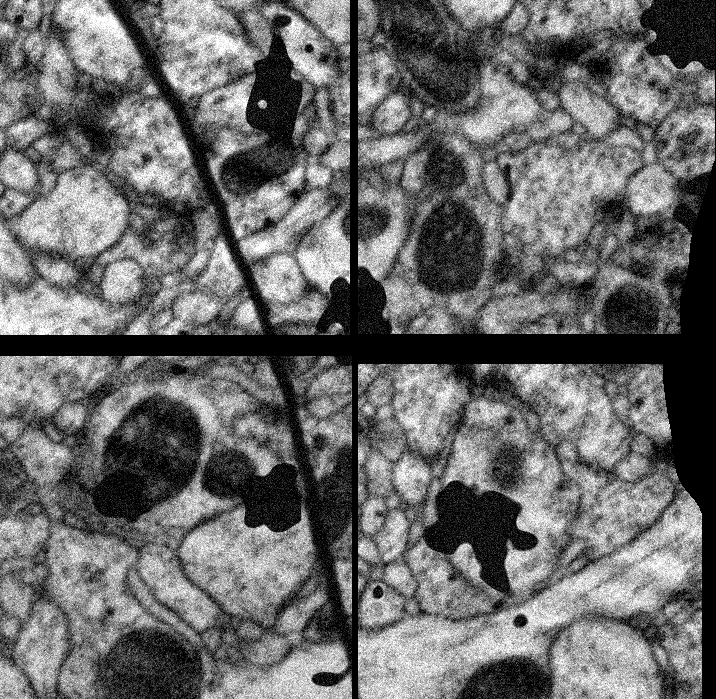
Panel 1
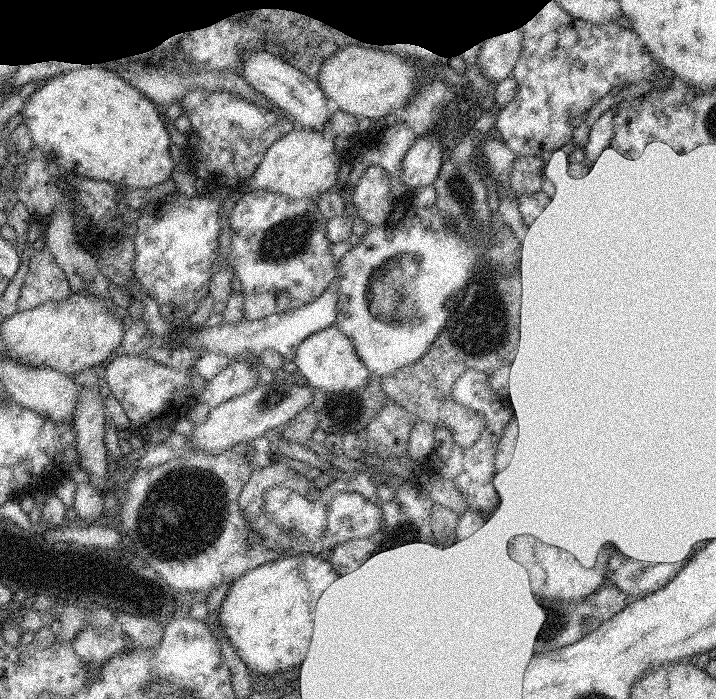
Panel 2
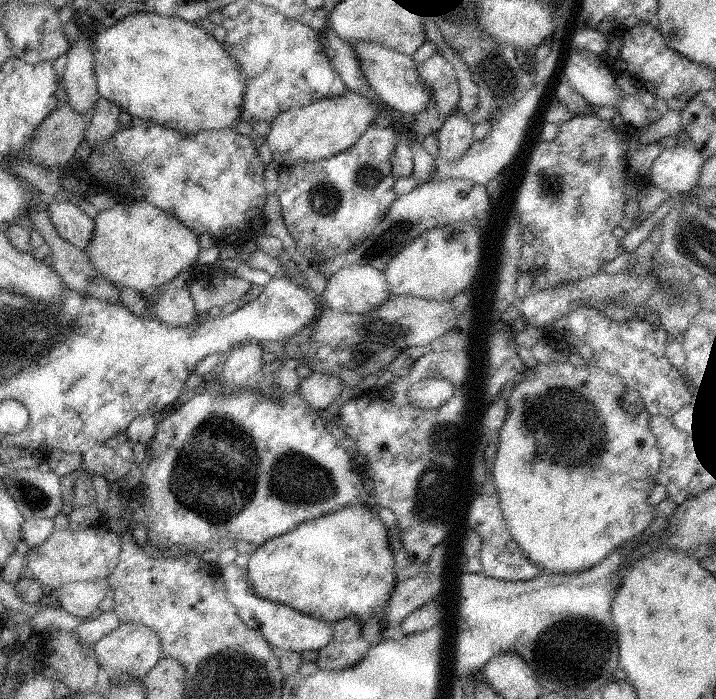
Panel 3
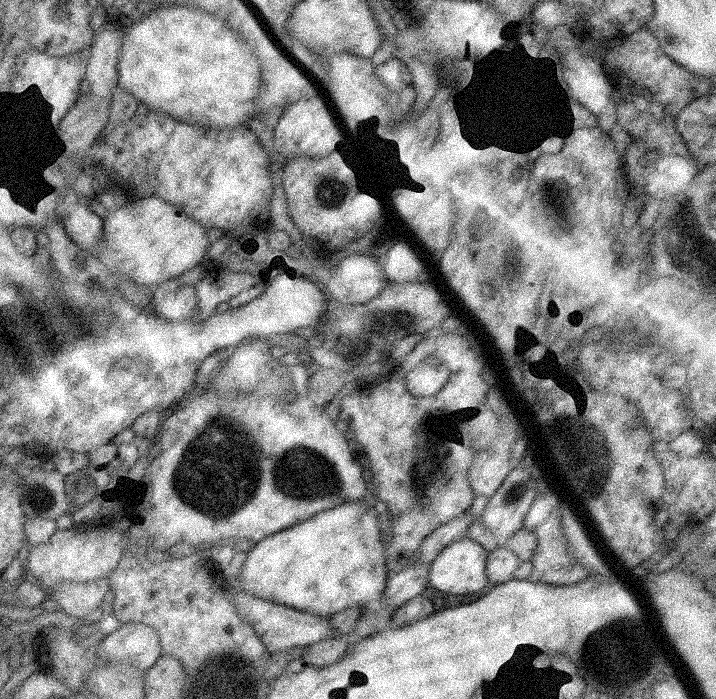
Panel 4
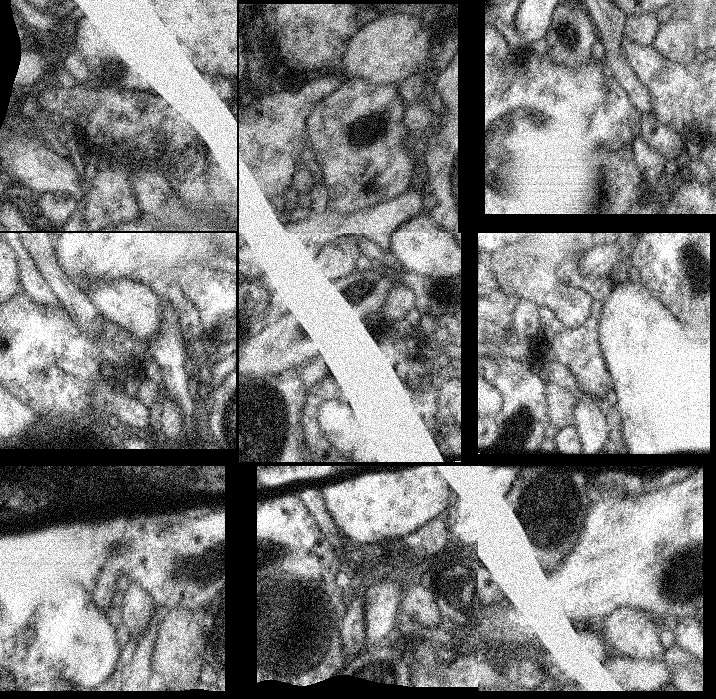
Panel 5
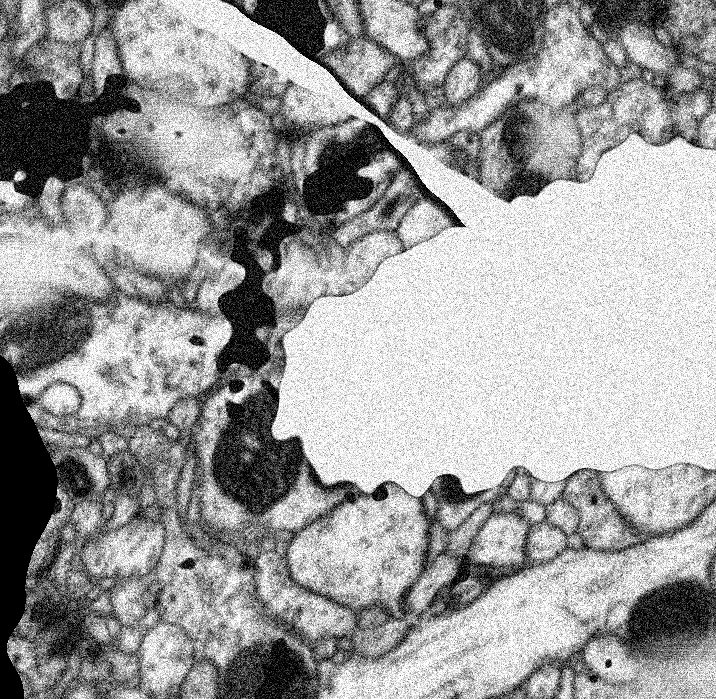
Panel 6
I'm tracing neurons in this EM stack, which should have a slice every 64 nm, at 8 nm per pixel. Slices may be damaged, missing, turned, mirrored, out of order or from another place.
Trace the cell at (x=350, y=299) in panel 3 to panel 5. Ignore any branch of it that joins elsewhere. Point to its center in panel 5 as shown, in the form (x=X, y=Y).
(x=423, y=244)

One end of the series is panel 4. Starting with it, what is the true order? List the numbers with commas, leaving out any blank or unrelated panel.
4, 3, 6, 1, 2, 5

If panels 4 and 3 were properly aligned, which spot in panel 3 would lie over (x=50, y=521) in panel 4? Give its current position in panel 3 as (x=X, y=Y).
(x=47, y=520)

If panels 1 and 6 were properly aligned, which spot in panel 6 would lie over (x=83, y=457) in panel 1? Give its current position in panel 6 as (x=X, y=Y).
(x=197, y=456)

